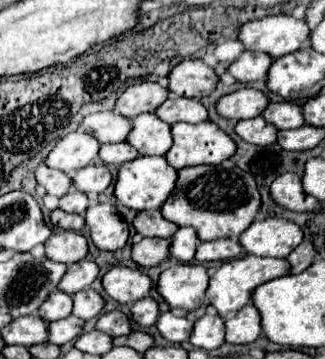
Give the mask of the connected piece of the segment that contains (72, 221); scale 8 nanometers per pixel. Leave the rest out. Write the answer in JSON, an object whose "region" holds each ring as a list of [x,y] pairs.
{"region":[[[53,210],[51,212],[51,224],[61,228],[61,230],[83,230],[85,226],[85,220],[83,216],[73,216],[73,214],[65,214],[65,212],[59,212],[59,210]]]}

